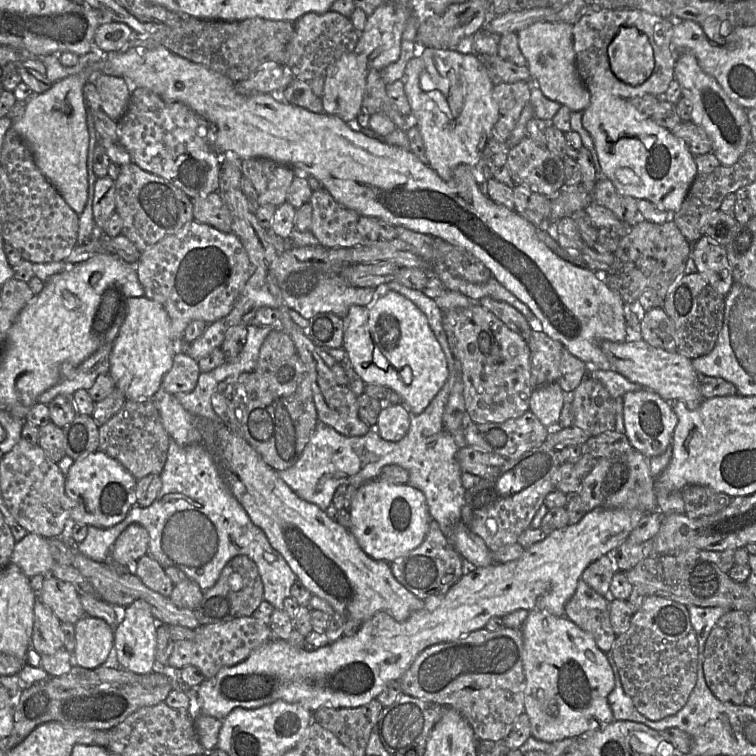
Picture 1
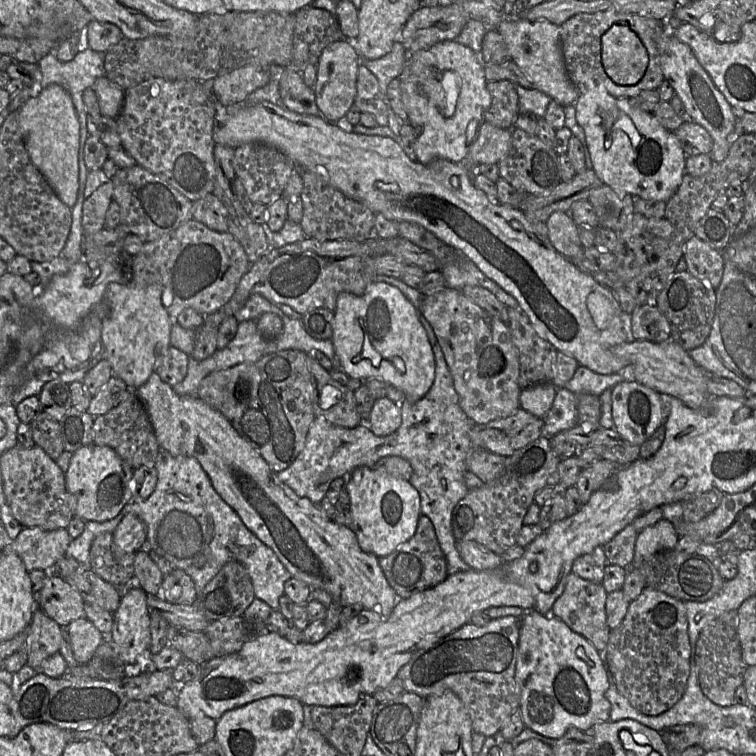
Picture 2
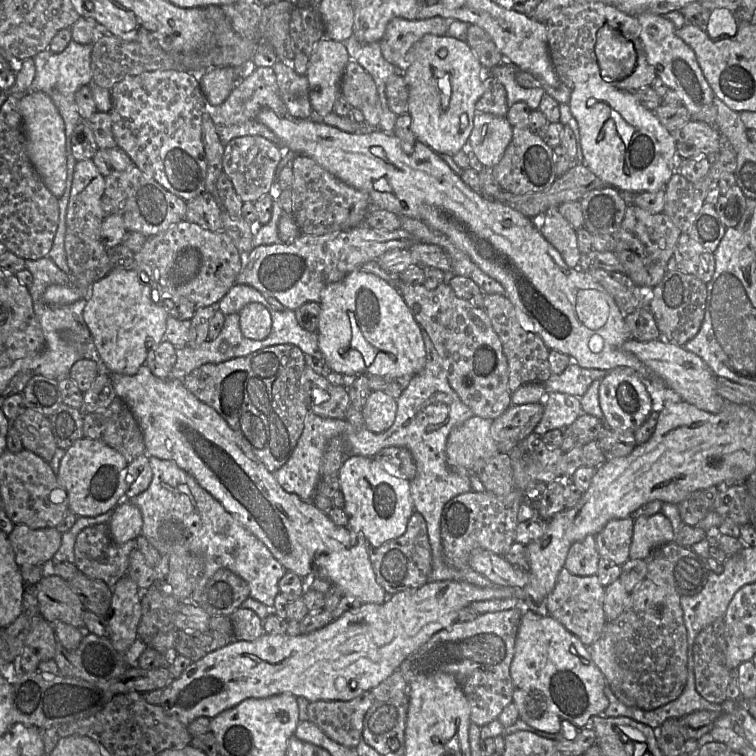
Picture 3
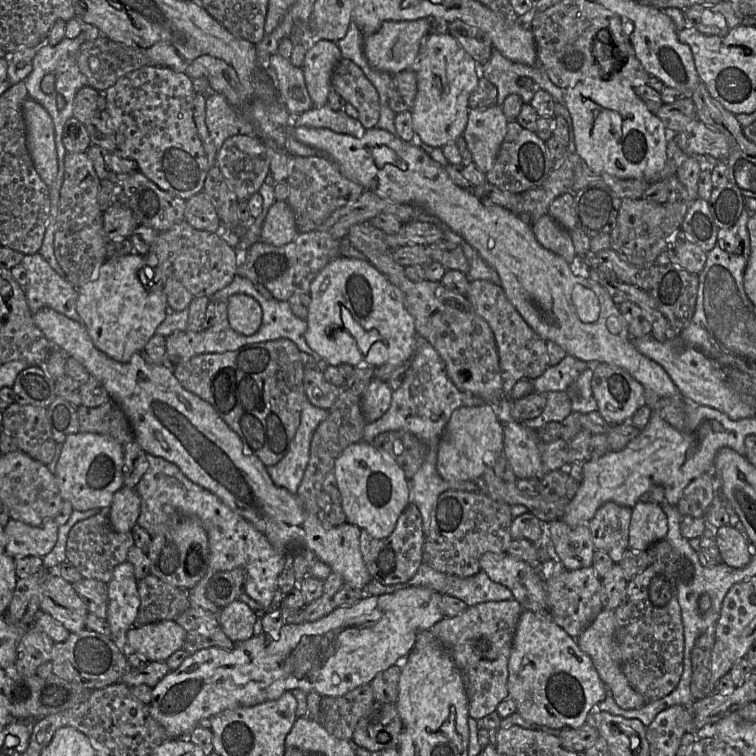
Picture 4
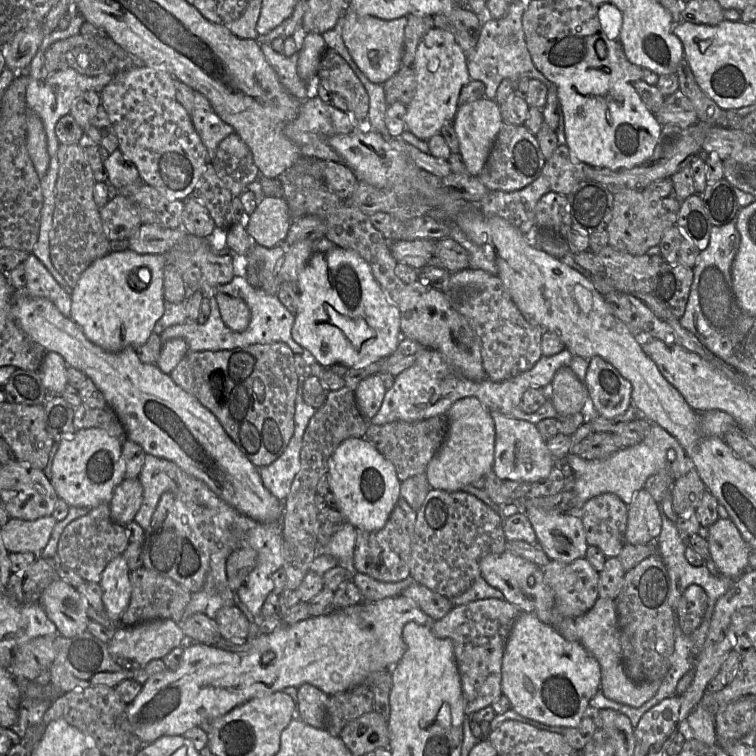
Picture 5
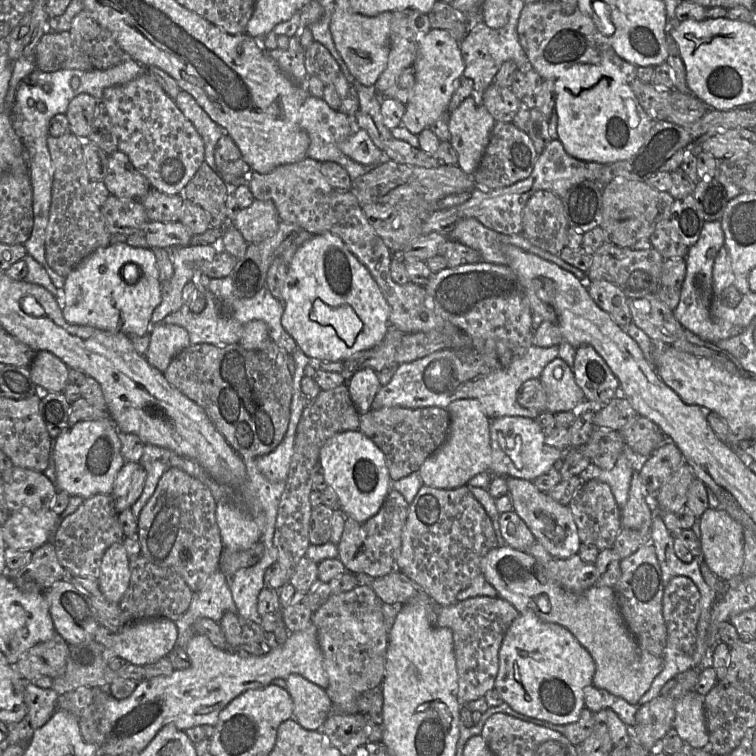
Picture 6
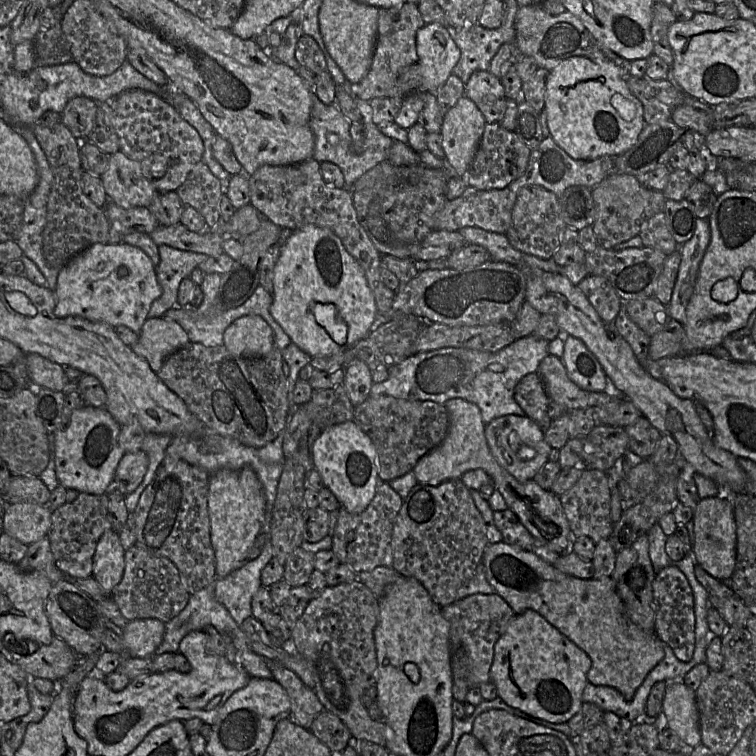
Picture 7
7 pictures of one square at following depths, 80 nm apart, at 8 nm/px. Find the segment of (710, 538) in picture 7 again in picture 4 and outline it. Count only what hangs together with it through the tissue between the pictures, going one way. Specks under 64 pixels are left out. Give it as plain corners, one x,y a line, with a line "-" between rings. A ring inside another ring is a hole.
719,527
715,533
715,542
720,552
721,562
739,569
746,566
752,558
752,549
745,534
735,527

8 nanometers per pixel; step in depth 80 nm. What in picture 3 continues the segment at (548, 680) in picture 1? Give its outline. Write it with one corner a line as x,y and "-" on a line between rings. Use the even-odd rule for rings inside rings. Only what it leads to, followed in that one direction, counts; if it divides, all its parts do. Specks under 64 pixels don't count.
523,610
510,674
513,682
513,702
520,718
529,726
547,733
561,733
568,727
584,728
591,717
603,715
609,705
604,693
606,680
594,663
588,648
548,613
540,615
530,610

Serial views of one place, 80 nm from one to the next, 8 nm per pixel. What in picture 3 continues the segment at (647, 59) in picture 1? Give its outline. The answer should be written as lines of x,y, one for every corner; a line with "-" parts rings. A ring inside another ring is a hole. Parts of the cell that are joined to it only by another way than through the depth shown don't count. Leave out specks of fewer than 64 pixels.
609,25
602,26
596,36
595,55
604,79
618,82
635,68
634,45

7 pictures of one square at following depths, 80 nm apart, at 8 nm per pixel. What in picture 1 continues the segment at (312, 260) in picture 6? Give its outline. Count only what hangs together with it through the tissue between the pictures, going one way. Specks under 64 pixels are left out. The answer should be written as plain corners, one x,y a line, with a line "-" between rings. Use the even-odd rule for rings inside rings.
388,290
369,306
353,305
344,319
343,348
365,384
378,383
397,392
409,412
422,413
445,384
449,372
445,355
424,313
408,298

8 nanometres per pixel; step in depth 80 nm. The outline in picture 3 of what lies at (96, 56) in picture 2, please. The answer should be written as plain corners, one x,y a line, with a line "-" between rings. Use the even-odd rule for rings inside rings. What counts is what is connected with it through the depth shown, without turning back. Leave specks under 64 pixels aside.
73,40
60,53
54,53
50,49
38,53
33,58
35,65
35,78
31,90
48,94
58,108
64,122
66,137
71,139
77,124
82,120
75,100
76,92
85,85
92,84
91,72
92,45
80,44

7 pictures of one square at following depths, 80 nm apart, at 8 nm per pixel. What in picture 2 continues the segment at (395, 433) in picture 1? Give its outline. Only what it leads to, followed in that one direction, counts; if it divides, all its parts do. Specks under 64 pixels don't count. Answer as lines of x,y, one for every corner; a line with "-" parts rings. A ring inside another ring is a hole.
387,397
378,398
365,423
377,436
393,434
402,423
401,403
393,402

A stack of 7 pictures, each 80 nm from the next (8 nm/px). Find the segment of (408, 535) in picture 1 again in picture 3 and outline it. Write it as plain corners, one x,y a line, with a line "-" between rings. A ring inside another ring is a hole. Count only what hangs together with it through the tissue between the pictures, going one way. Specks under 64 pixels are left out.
359,455
346,458
338,470
338,478
348,527
361,534
368,546
379,547
405,533
408,520
415,511
410,481
398,476
395,470
386,469
375,457

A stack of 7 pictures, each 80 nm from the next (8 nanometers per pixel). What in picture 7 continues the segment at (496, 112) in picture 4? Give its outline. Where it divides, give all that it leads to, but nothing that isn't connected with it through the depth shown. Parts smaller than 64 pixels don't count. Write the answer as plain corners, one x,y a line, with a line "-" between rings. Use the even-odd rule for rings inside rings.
466,96
444,114
440,135
447,166
453,174
465,177
486,123
477,105

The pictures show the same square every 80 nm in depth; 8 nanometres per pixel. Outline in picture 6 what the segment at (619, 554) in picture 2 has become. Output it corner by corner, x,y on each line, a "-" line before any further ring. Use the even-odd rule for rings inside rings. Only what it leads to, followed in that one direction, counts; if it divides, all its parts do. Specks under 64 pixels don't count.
591,479
584,482
568,504
581,543
594,544
600,551
612,549
622,529
621,510
608,484

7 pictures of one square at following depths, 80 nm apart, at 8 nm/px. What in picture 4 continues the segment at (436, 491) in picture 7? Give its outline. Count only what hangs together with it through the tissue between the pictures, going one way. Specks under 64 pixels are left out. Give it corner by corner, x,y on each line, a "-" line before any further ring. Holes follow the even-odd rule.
447,490
439,495
431,515
429,533
423,544
422,564
449,575
462,578
470,577
480,571
479,558
491,552
505,554
512,541
510,530
512,524
511,506
491,499
485,493

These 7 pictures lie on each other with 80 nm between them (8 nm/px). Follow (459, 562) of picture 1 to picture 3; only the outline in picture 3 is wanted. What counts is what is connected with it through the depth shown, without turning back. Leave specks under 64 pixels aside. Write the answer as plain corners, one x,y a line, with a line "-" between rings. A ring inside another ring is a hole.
416,510
410,516
403,535
379,547
368,546
368,554
376,581
388,595
414,590
429,582
432,562
431,547
425,519

